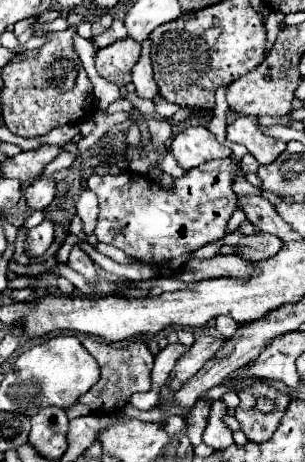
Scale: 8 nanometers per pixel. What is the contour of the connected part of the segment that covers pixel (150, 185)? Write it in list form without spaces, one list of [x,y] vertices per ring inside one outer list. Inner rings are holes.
[[[232,158],[204,162],[202,166],[186,170],[186,174],[176,178],[168,190],[150,180],[150,176],[130,170],[116,176],[94,174],[86,184],[98,196],[100,206],[96,238],[98,242],[124,250],[142,264],[152,264],[152,260],[156,264],[166,264],[182,254],[194,252],[208,242],[226,236],[228,220],[236,208],[232,184],[238,174],[244,176],[244,170],[240,162]]]

